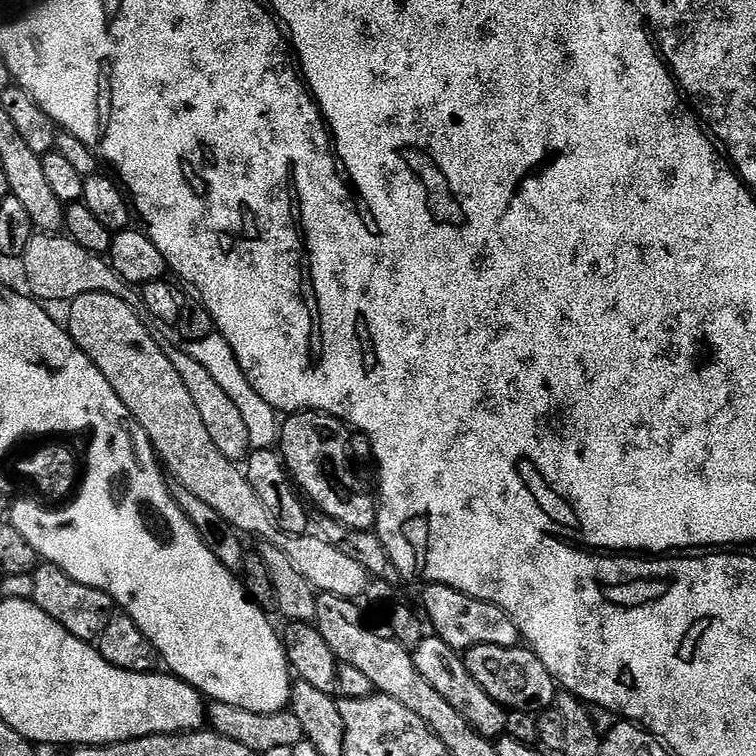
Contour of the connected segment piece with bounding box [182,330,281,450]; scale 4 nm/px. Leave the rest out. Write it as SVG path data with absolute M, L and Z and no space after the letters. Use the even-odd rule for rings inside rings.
M213 330L206 338L187 341L182 350L190 358L194 358L194 362L198 362L214 378L214 382L218 382L218 386L222 386L222 391L230 398L230 402L234 402L234 406L238 406L238 411L242 414L242 419L246 424L247 447L252 450L272 448L280 435L281 421L278 419L278 413L275 408L270 406L270 402L266 402L266 398L262 398L262 394L258 394L258 390L254 390L254 386L250 386L246 374L238 366L238 360L234 358L234 352L230 350L230 344L226 342L226 338L222 338L219 332Z

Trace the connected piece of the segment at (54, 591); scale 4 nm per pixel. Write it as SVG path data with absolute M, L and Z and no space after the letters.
M47 562L37 563L30 573L31 580L30 599L32 603L37 604L46 614L50 614L50 618L54 618L58 626L74 634L74 638L89 642L95 641L102 634L102 630L106 630L106 626L113 618L114 605L106 593L94 586L86 586L70 578L70 574L66 574L58 566Z

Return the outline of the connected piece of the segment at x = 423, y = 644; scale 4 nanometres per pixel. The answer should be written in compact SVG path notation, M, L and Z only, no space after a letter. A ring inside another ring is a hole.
M428 634L418 642L416 648L411 649L411 653L418 674L422 674L422 678L426 678L426 682L430 682L430 686L434 686L434 690L438 690L438 694L442 694L442 698L446 698L446 702L450 702L450 706L462 714L462 718L475 732L489 738L503 733L505 709L496 704L494 698L490 698L490 694L486 694L486 690L474 682L474 678L470 678L470 670L466 670L464 657L457 649L442 642L440 636Z

